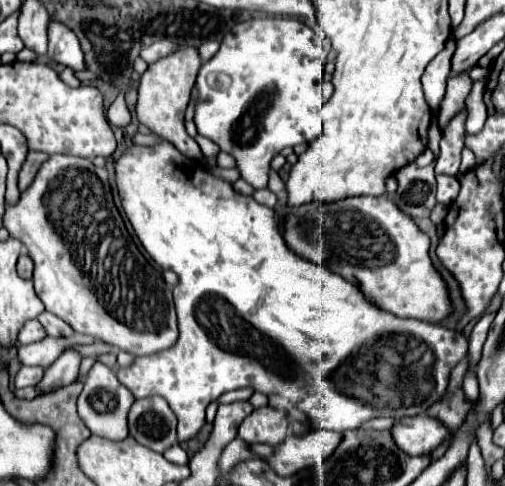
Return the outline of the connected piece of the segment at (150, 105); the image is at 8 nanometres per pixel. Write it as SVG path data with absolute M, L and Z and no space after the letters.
M183 45L175 49L167 57L151 63L147 71L141 75L139 101L137 101L137 119L159 137L173 143L185 157L195 161L203 161L203 155L195 139L187 135L183 123L185 123L185 111L189 105L189 99L191 99L191 89L195 85L195 77L199 69L201 69L201 57L195 47Z

